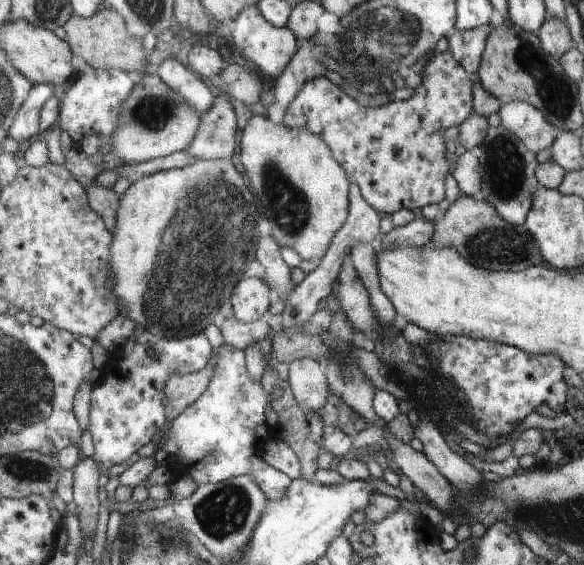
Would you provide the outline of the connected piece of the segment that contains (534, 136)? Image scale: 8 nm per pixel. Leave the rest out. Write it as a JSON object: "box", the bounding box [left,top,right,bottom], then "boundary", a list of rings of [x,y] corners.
{"box":[498,102,558,154],"boundary":[[[528,102],[503,103],[499,108],[498,116],[502,126],[514,132],[522,140],[522,144],[534,154],[551,146],[558,133],[546,116]]]}

